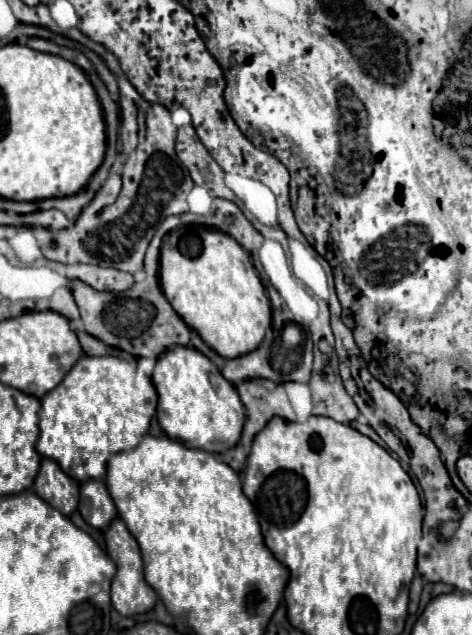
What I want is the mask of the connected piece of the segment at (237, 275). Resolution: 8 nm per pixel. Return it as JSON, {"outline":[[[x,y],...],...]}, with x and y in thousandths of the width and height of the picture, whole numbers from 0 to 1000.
{"outline":[[[419,354],[360,364],[339,392],[339,449],[364,487],[390,502],[390,509],[415,518],[419,528],[470,562],[492,565],[538,553],[559,534],[559,524],[572,518],[572,474],[530,411],[530,402],[475,364]]]}

